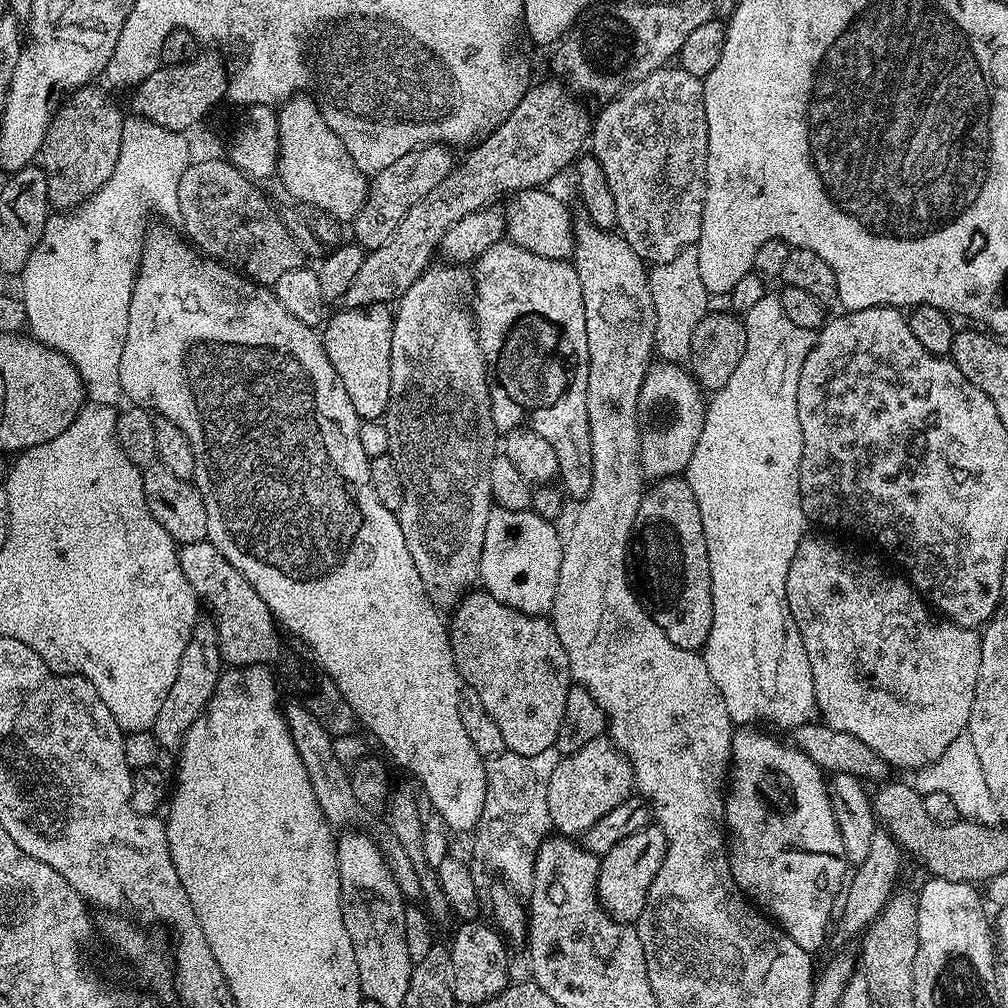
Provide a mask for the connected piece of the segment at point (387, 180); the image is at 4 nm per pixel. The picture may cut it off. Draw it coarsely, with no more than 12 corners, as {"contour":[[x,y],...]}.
{"contour":[[443,143],[375,173],[350,221],[355,243],[381,248],[418,198],[452,172]]}

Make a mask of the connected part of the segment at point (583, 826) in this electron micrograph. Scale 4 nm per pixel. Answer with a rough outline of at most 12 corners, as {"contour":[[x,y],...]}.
{"contour":[[607,738],[550,774],[546,806],[561,836],[583,837],[634,792]]}

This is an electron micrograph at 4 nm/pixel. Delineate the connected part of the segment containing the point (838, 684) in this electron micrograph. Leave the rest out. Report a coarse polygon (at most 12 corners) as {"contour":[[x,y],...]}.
{"contour":[[805,535],[786,574],[823,723],[893,769],[965,735],[981,633]]}

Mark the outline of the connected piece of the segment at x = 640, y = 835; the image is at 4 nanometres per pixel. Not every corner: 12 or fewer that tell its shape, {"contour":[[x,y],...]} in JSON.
{"contour":[[658,826],[630,834],[600,860],[596,896],[635,925],[668,843]]}

